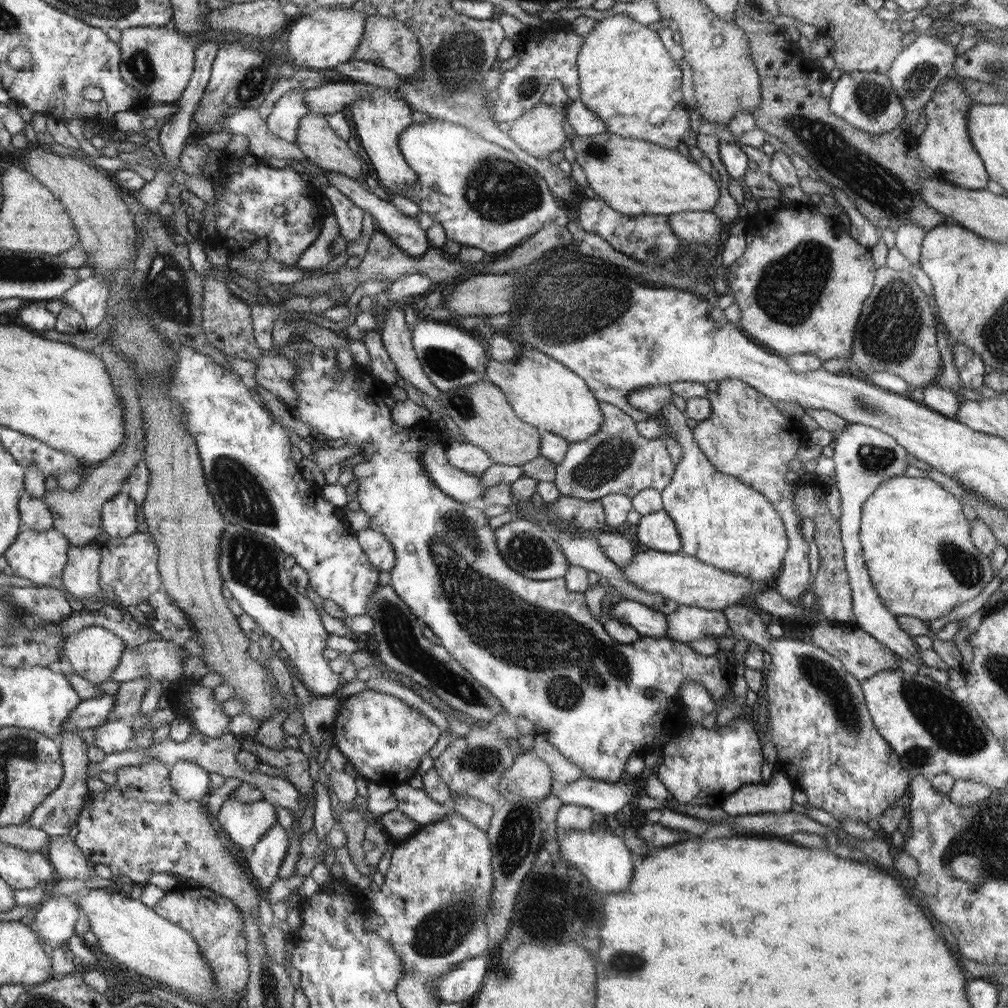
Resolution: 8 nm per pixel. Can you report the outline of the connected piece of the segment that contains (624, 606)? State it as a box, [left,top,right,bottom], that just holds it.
[608,600,669,637]

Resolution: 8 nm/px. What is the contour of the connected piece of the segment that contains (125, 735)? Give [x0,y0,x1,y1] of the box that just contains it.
[95,721,135,754]

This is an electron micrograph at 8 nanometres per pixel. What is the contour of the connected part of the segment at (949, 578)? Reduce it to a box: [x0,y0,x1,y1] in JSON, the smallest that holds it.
[859,475,996,622]

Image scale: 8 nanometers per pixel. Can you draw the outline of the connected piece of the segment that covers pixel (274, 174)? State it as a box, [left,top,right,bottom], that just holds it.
[204,152,332,265]

